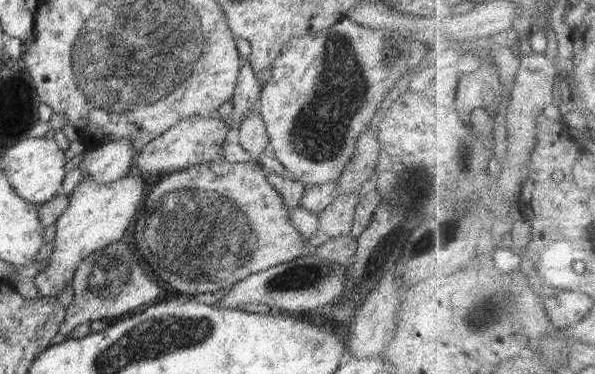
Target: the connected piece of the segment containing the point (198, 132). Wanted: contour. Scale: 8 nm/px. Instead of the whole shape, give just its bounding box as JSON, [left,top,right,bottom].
[133,112,231,176]

